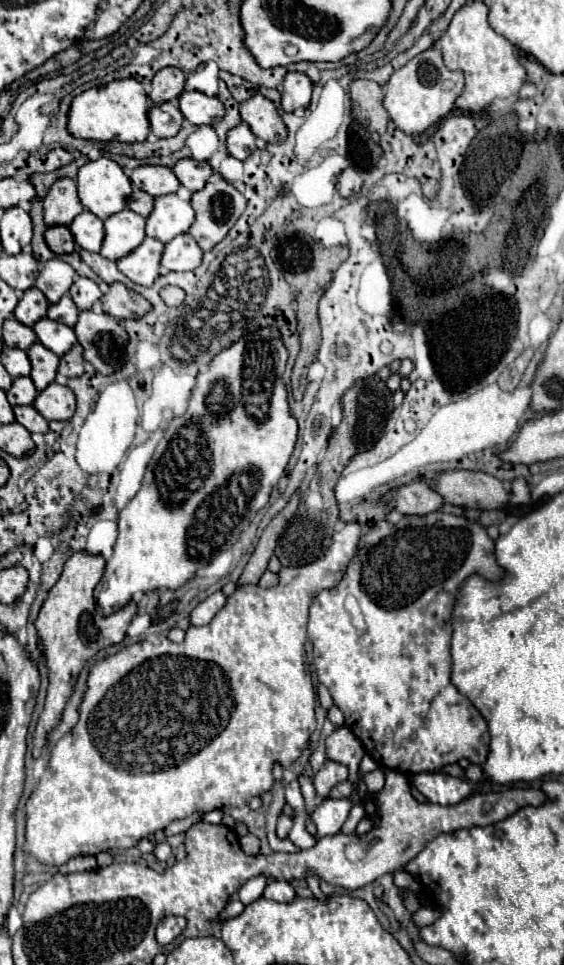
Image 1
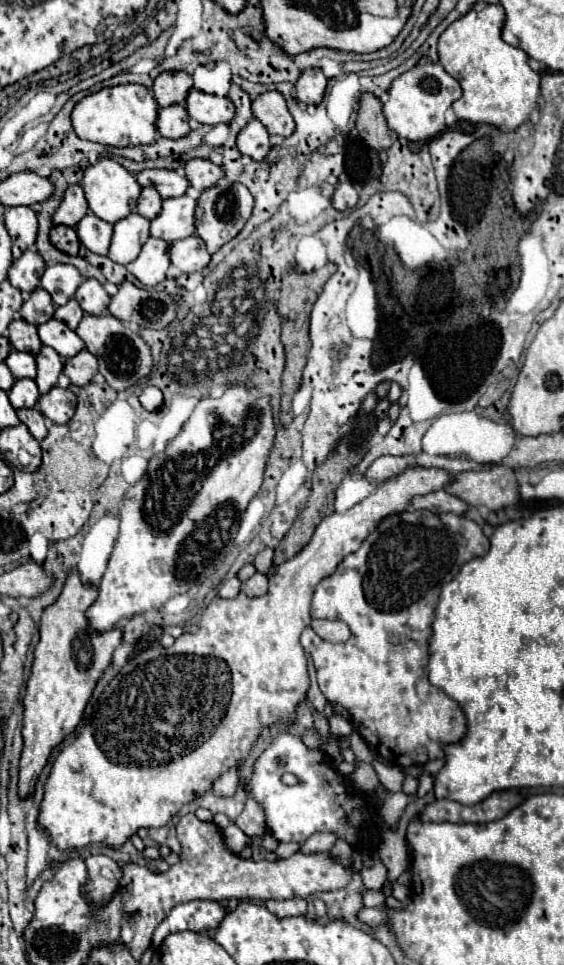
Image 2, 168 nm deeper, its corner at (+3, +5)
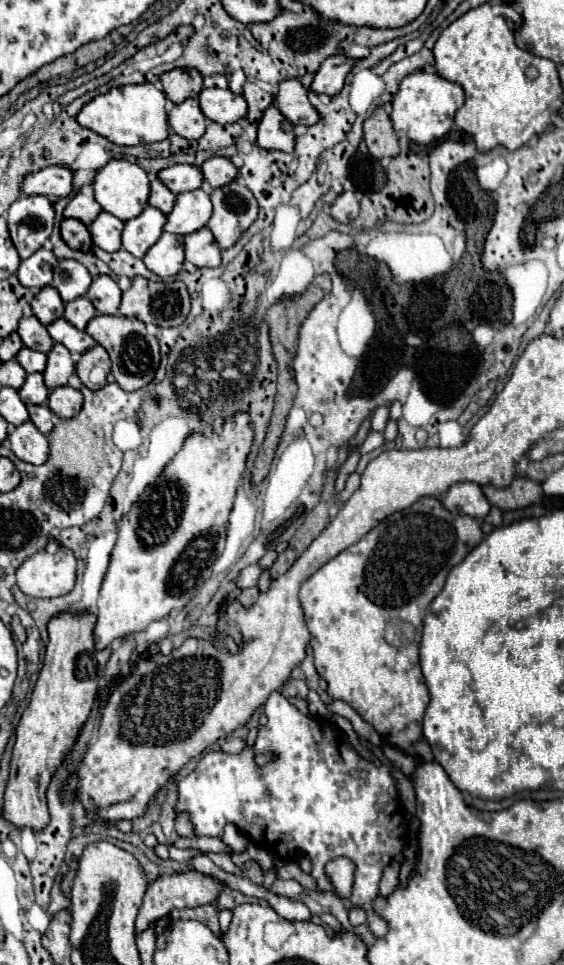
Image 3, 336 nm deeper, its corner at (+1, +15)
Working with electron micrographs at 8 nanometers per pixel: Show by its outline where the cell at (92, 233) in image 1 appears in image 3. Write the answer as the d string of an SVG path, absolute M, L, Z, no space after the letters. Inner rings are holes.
M99 212L99 216L89 224L93 244L105 252L115 252L121 248L121 230L123 220L115 218L109 212Z

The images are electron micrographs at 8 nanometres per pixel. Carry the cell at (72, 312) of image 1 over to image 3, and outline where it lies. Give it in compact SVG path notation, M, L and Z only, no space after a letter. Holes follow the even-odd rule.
M79 296L71 302L65 304L65 310L63 310L63 318L67 322L71 322L73 326L77 326L79 330L85 330L87 322L97 314L97 310L93 308L93 304L89 302L87 296Z

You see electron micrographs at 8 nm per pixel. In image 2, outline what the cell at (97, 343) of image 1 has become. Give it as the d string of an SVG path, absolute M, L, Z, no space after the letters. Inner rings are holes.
M87 314L87 316L83 316L83 320L77 328L77 334L85 342L87 350L99 360L99 372L103 374L103 378L107 380L107 384L113 390L123 392L123 390L139 384L141 380L145 380L151 374L151 368L153 368L151 348L147 346L147 342L141 336L131 332L117 318L113 318L109 314L105 314L105 316Z

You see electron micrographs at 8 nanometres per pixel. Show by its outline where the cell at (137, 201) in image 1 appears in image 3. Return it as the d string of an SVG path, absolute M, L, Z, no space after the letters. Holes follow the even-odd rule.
M153 178L153 180L151 180L149 206L155 206L155 208L159 208L163 214L169 214L171 208L173 208L173 200L175 200L175 194L173 194L159 178Z

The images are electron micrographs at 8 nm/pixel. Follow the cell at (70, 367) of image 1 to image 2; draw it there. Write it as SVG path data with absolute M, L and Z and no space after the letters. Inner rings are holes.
M81 350L77 356L65 362L63 374L71 380L71 384L87 386L97 374L97 358L89 350Z

